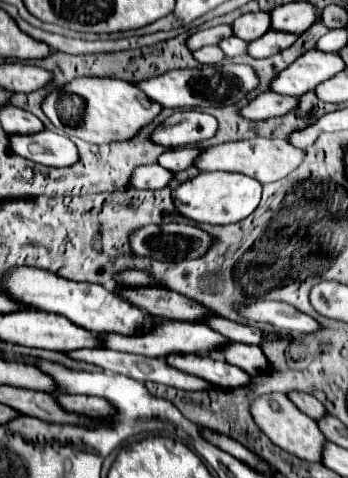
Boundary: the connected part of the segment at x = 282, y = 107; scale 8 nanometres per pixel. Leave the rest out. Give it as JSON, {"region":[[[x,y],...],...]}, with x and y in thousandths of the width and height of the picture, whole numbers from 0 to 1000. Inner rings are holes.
{"region":[[[747,195],[707,224],[684,228],[684,236],[718,253],[753,253],[799,241],[822,241],[833,228],[856,220],[856,203],[822,203],[799,195]]]}

